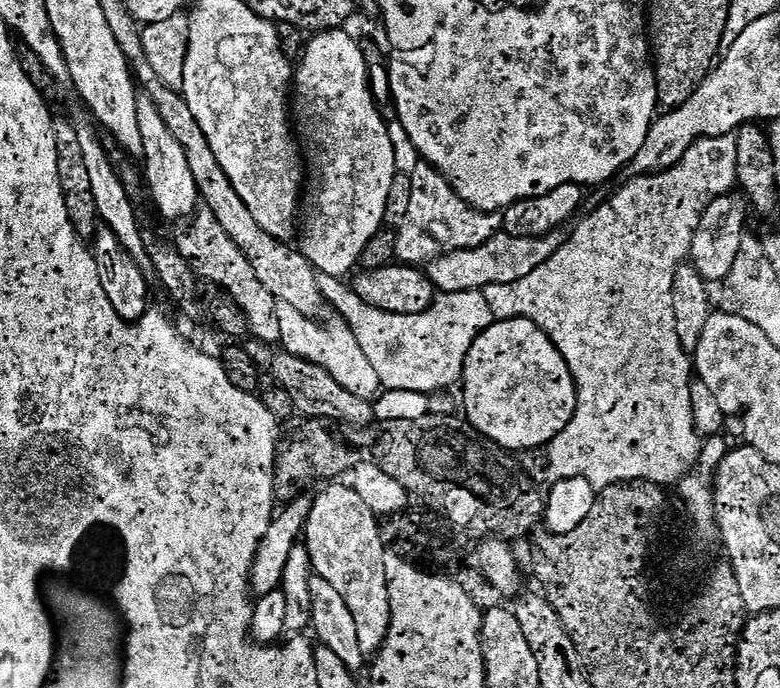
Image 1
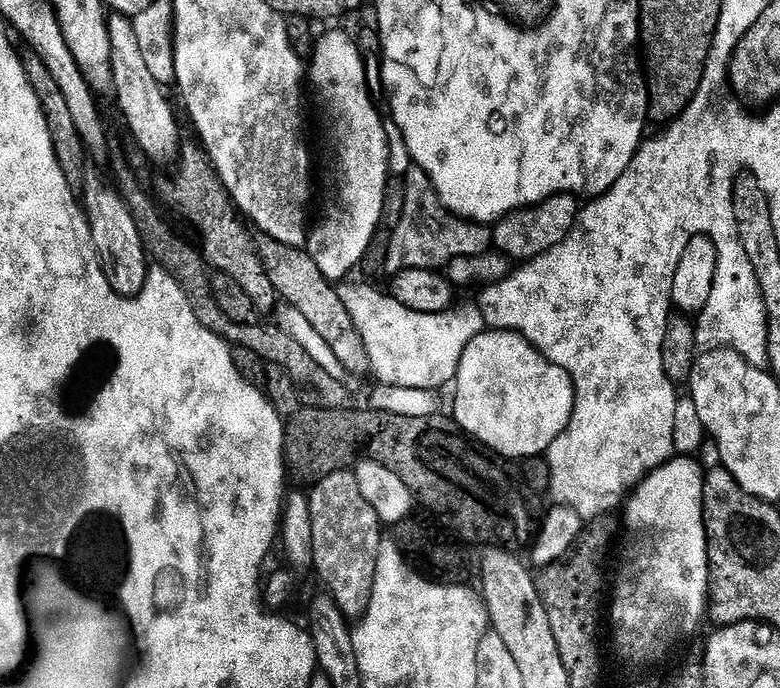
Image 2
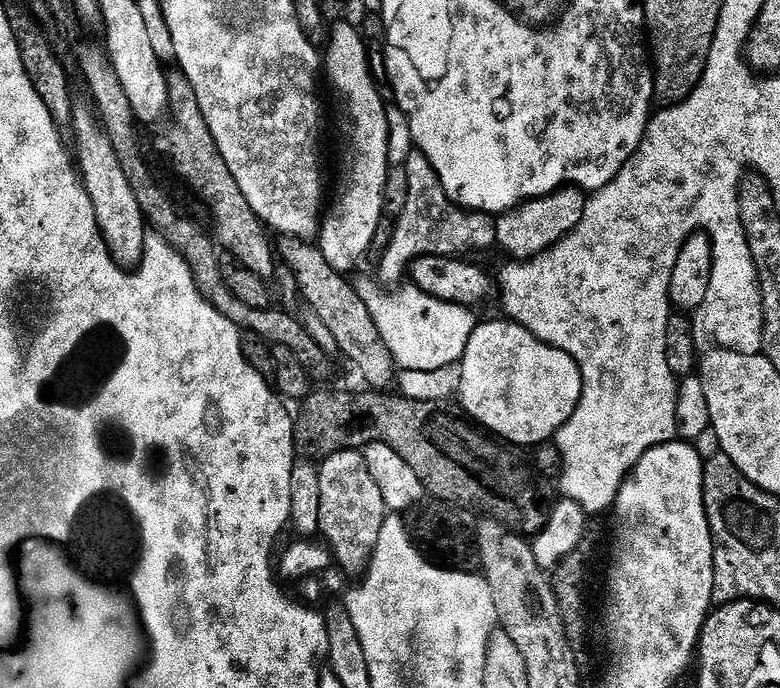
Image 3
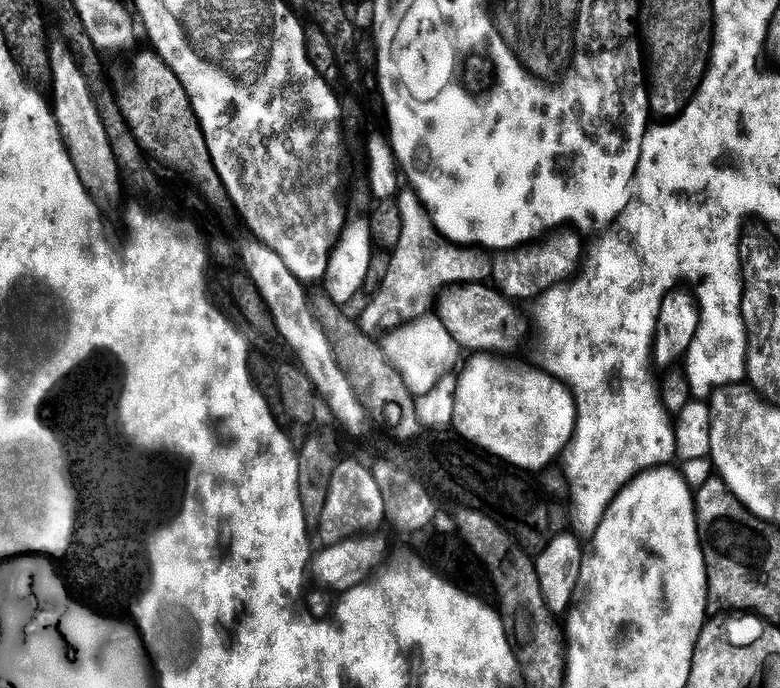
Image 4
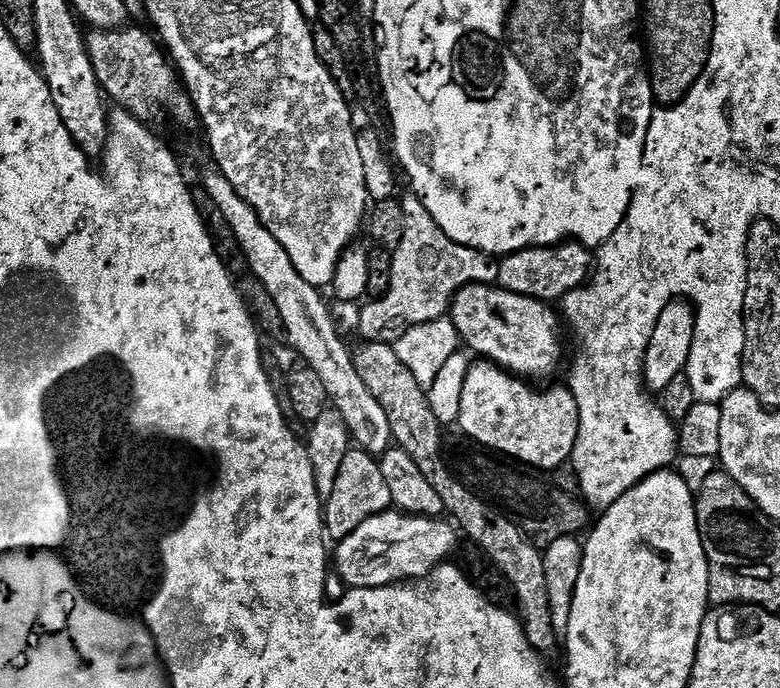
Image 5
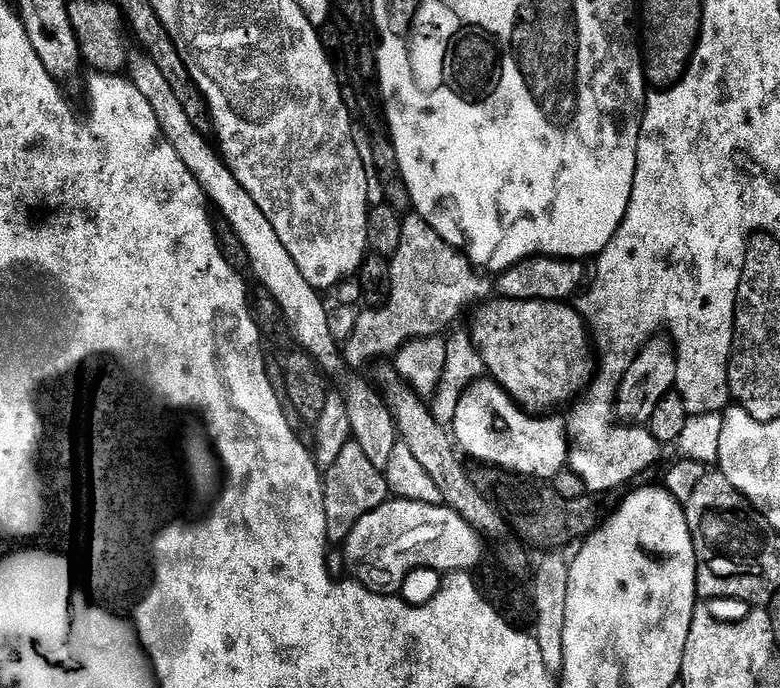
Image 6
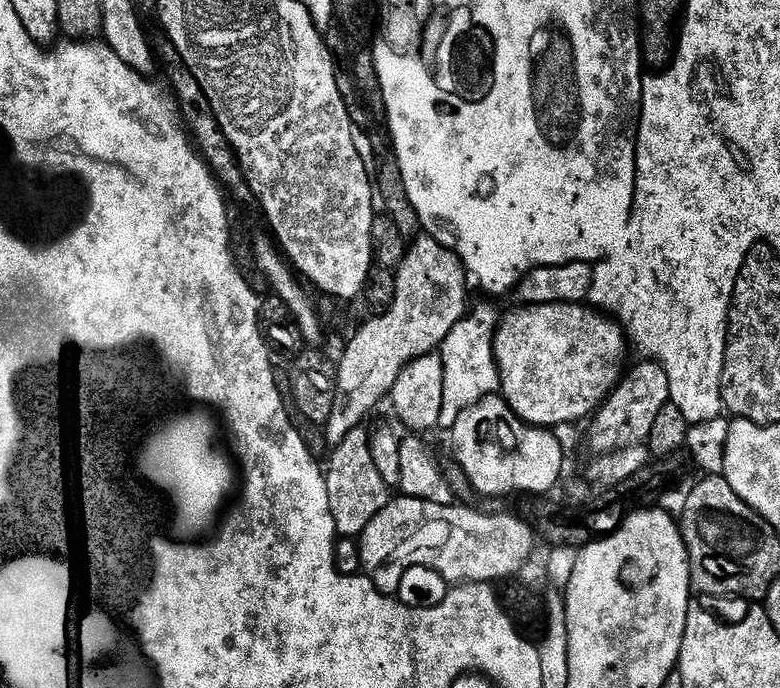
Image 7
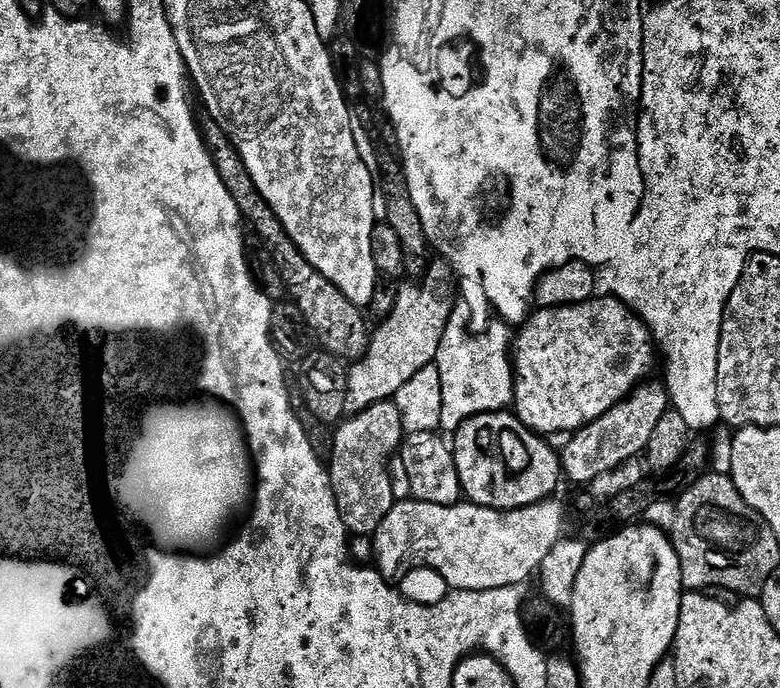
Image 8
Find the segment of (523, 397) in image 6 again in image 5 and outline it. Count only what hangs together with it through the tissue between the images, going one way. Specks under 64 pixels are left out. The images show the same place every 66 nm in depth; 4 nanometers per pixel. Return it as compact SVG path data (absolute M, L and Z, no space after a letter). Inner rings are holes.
M471 284L456 293L456 297L452 299L450 307L450 319L452 325L458 330L461 341L465 345L469 344L474 351L477 352L477 357L483 358L485 361L491 362L503 368L506 372L511 372L514 376L521 378L532 378L528 376L552 376L556 372L556 367L560 364L560 332L556 329L556 316L551 312L549 305L545 301L537 300L534 297L519 296L516 293L510 293L506 289L490 284Z

